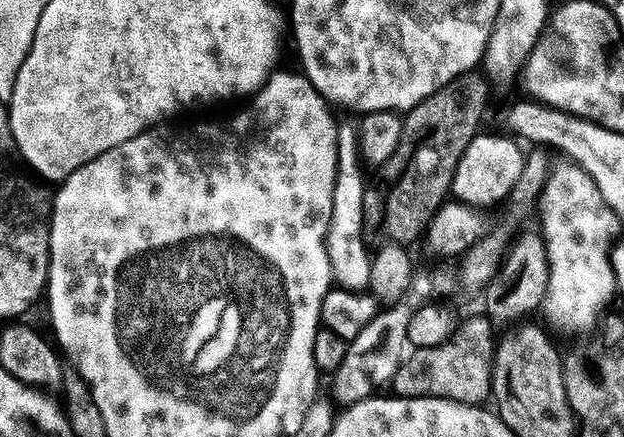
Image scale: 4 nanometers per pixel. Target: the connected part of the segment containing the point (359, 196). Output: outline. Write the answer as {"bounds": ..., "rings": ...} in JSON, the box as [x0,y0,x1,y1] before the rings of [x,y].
{"bounds":[325,126,371,291],"rings":[[[342,126],[337,133],[337,180],[325,244],[334,280],[350,291],[368,288],[371,273],[371,251],[370,248],[365,248],[365,179],[361,176],[361,165],[363,166],[359,158],[358,136],[354,128],[352,131],[351,128]]]}

